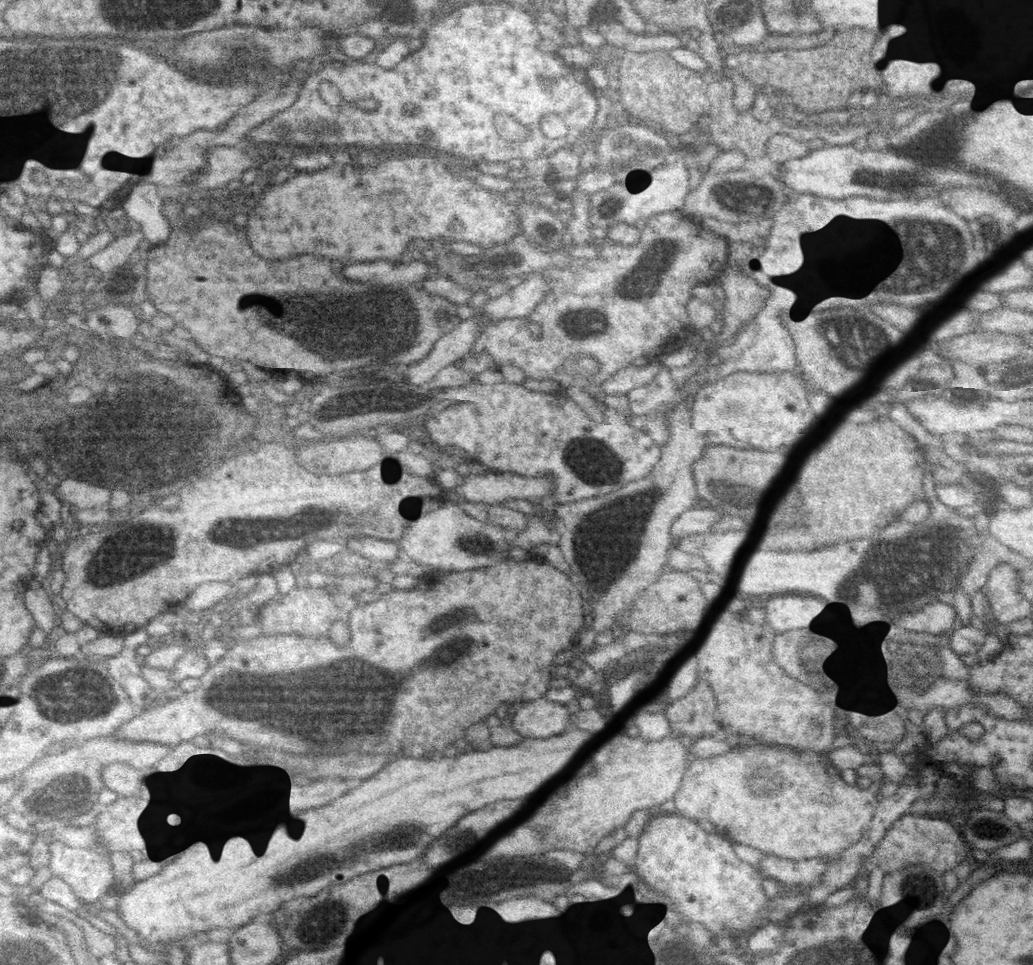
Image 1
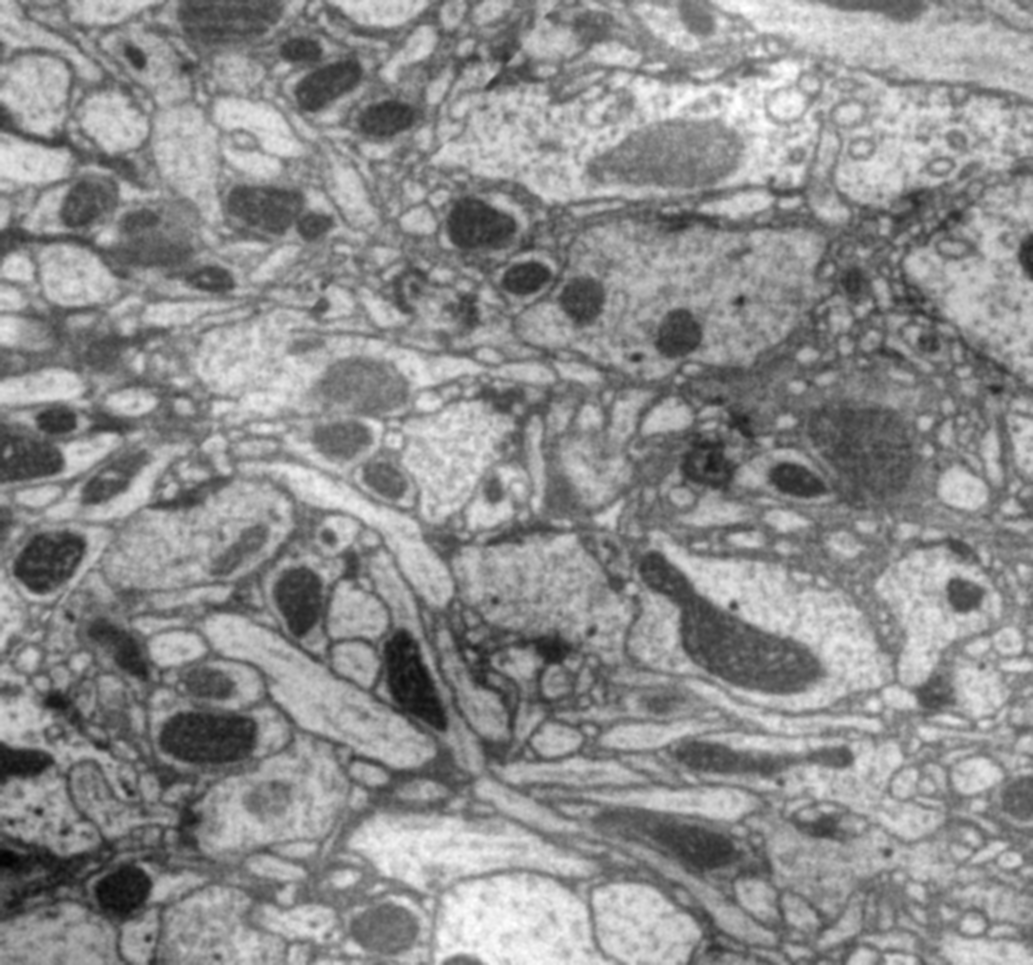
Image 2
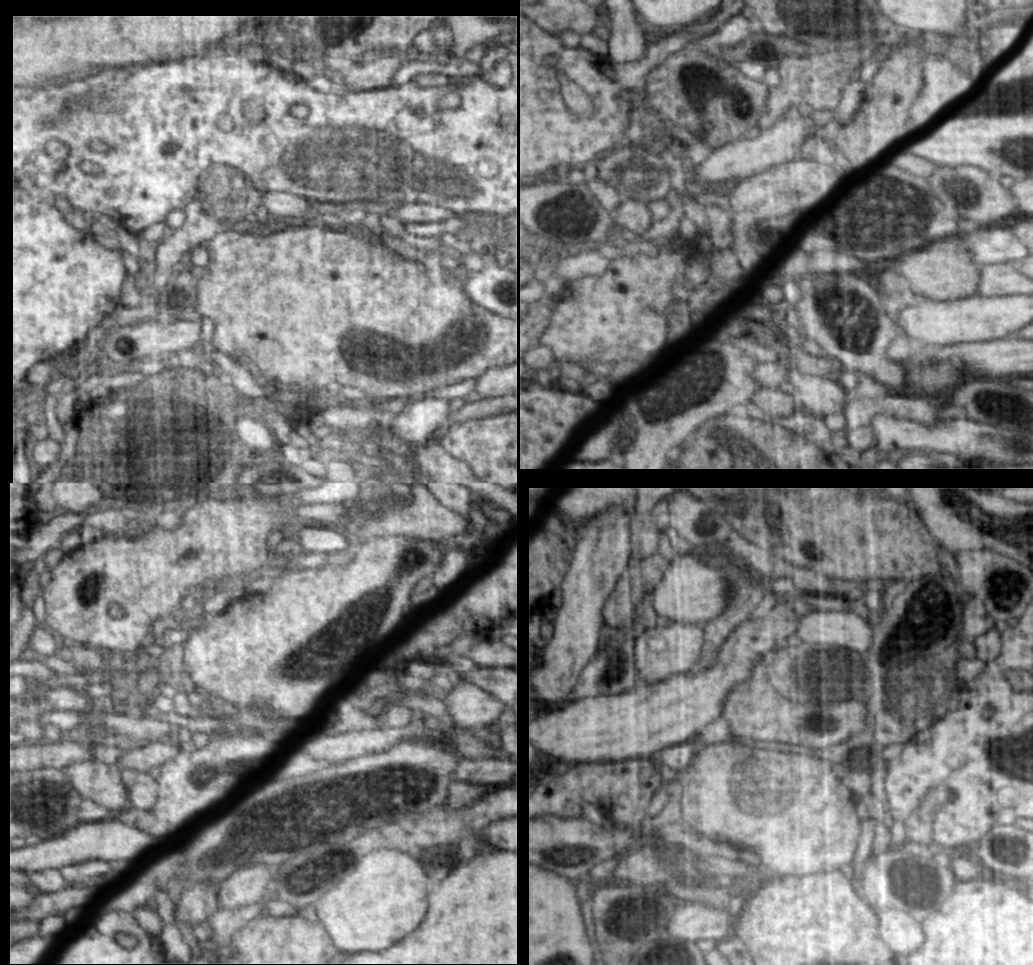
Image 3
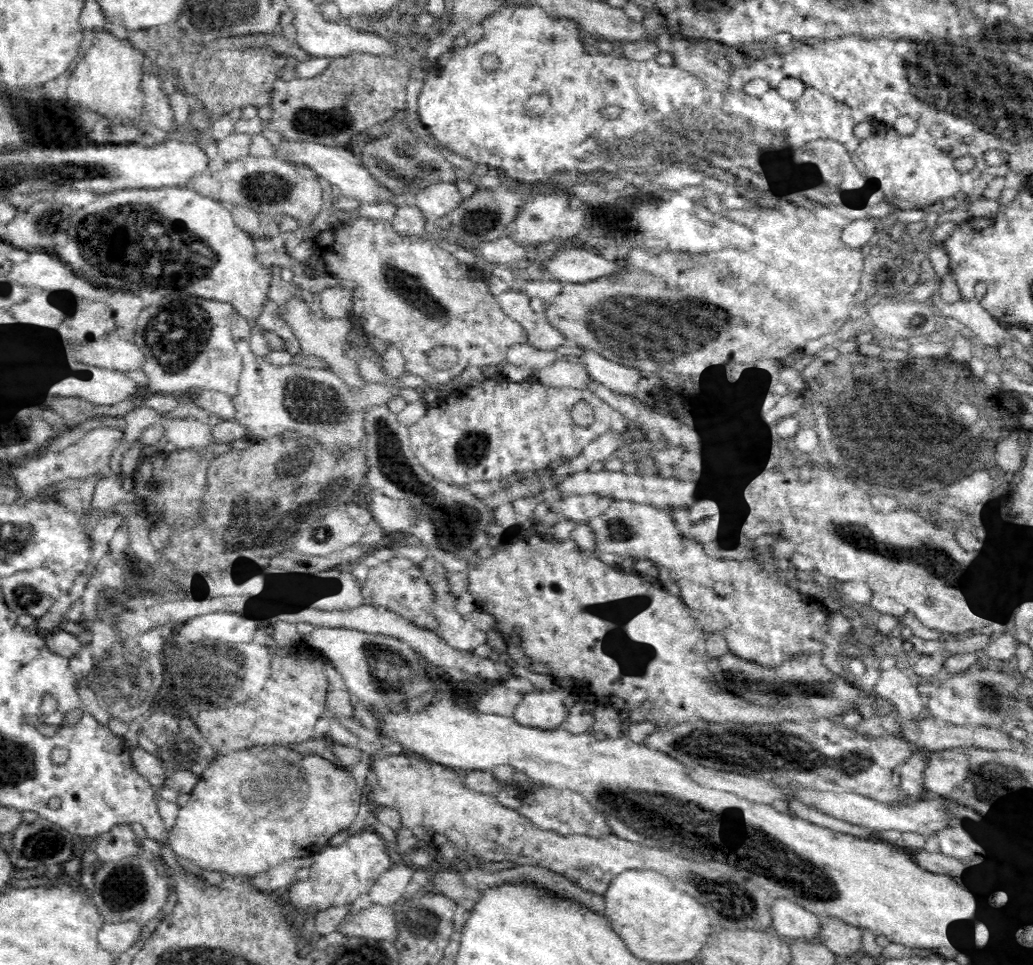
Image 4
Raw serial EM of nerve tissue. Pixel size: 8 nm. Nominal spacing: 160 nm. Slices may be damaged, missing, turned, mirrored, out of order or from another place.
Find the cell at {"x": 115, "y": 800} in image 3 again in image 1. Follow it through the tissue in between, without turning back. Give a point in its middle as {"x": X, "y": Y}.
{"x": 124, "y": 780}

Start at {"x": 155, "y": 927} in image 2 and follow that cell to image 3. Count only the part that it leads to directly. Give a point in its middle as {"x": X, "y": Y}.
{"x": 902, "y": 934}

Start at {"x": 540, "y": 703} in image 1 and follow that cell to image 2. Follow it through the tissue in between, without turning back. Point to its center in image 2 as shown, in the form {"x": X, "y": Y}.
{"x": 552, "y": 740}

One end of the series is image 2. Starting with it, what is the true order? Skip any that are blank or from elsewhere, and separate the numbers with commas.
2, 3, 4, 1

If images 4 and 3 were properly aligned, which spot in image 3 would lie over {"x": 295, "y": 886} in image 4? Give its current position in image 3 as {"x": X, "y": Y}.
{"x": 744, "y": 885}

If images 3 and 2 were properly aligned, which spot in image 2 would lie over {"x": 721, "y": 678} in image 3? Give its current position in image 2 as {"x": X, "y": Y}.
{"x": 309, "y": 690}

